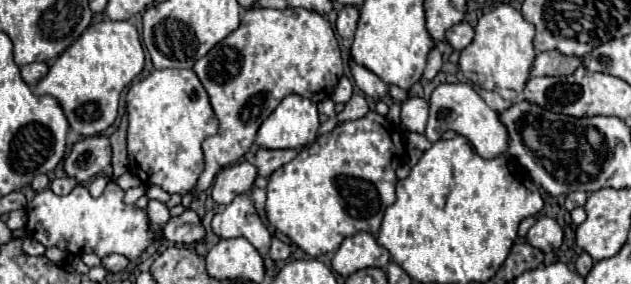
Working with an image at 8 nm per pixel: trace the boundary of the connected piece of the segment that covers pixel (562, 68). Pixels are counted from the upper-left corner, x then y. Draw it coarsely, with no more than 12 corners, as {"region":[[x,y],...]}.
{"region":[[537,53],[531,77],[571,75],[581,59]]}

